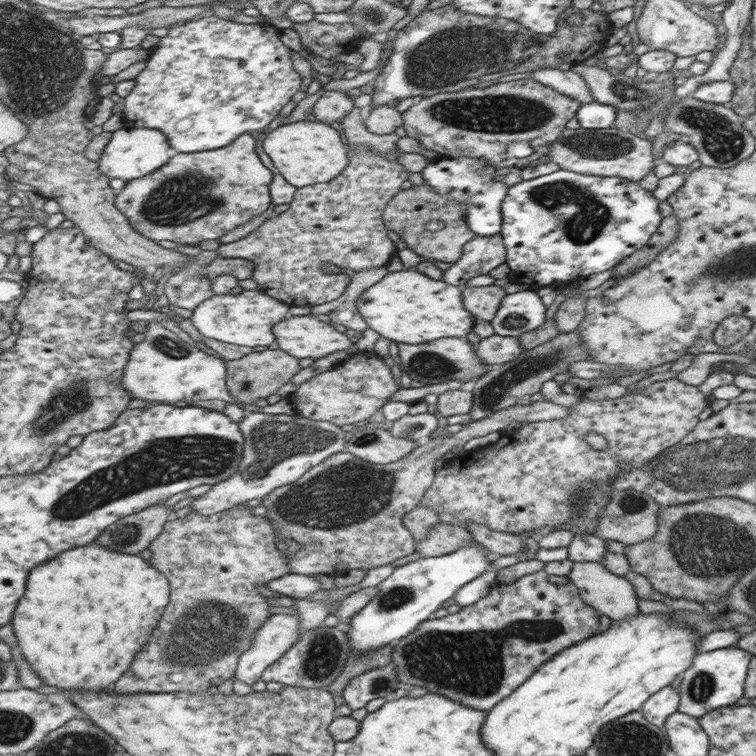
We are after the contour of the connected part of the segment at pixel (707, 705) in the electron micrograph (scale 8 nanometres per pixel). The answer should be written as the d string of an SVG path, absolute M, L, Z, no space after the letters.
M735 646L698 653L689 668L683 672L676 687L679 696L678 711L698 719L710 710L737 702L743 696L743 682L749 658L751 654L747 650Z

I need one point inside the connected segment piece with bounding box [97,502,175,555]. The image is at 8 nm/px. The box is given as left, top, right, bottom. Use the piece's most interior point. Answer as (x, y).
(132, 534)

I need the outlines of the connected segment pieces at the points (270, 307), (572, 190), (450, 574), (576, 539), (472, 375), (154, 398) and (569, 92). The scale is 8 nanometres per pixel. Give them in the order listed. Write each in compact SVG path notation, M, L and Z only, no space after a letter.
M240 290L231 294L213 295L202 302L192 311L190 318L192 324L203 337L215 338L221 342L237 344L237 346L269 346L275 342L273 326L288 320L290 306L270 294L263 294L263 290Z
M561 169L509 186L501 204L501 213L500 235L505 249L505 264L511 272L508 279L523 284L535 282L541 286L551 282L563 286L569 284L569 280L583 280L589 274L609 270L641 248L662 222L657 200L635 180L577 174Z
M474 541L443 556L420 557L415 561L395 567L391 574L378 584L378 592L375 597L367 602L361 610L358 610L355 615L351 615L348 622L349 629L347 630L351 650L361 653L371 652L375 648L391 646L395 641L399 641L399 638L407 637L407 634L411 634L423 621L427 621L427 616L437 610L441 606L441 602L453 598L453 594L462 584L477 578L490 566L491 561L486 559L486 549Z
M585 532L573 534L573 539L566 546L567 559L571 562L599 562L606 554L607 540L599 538L598 535Z
M465 337L439 338L439 340L422 344L399 343L397 346L400 368L416 385L437 385L450 381L466 383L483 377L488 371L494 371L493 366L489 367L479 361L474 352L475 346L470 344Z
M162 325L150 327L146 339L130 353L123 381L133 398L165 404L183 405L194 400L224 400L239 404L247 412L257 412L255 404L243 404L233 398L228 388L227 359L215 350L203 350L191 334L173 333Z
M541 67L531 71L529 79L575 99L579 105L593 101L593 96L589 94L583 78L571 70L561 71L557 68Z

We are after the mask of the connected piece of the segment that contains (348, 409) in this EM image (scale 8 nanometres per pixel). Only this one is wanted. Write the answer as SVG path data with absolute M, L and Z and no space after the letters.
M357 353L339 362L327 372L309 378L290 396L290 400L302 416L350 428L355 422L367 420L397 390L397 382L393 380L390 368L387 368L379 356Z

